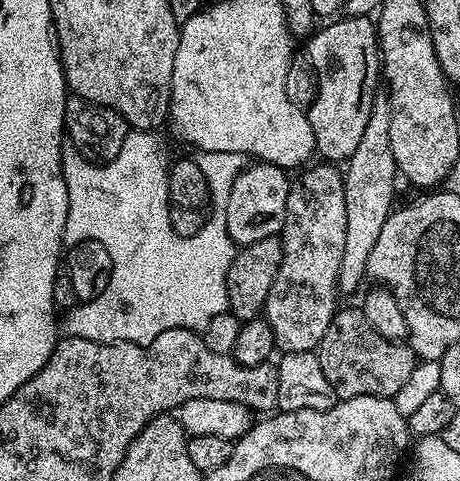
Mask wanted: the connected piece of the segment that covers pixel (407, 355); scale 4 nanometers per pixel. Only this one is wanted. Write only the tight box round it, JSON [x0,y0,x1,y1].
[316,308,416,399]

